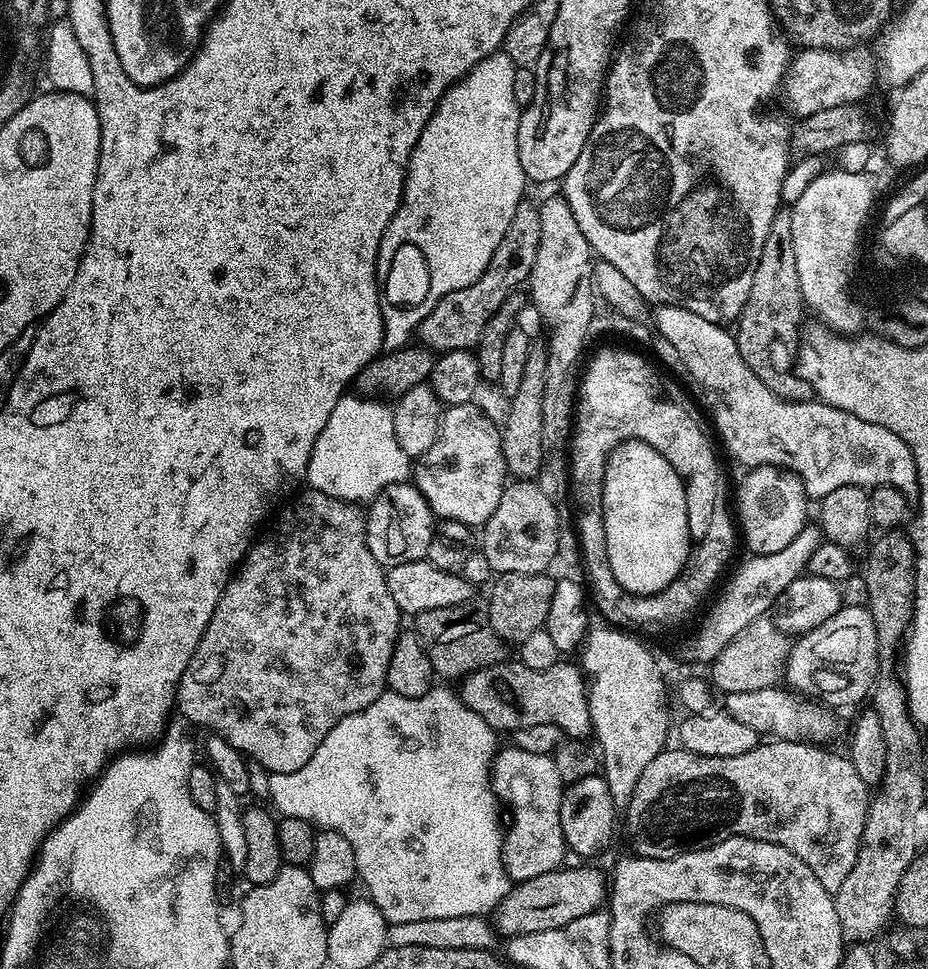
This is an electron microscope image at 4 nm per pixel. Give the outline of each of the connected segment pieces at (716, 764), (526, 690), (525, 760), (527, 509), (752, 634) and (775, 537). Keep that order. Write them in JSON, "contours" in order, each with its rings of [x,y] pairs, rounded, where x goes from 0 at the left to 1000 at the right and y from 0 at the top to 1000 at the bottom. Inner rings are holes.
{"contours":[[[[832,762],[827,766],[816,768],[813,774],[804,774],[804,778],[791,778],[791,782],[758,780],[756,778],[740,776],[738,772],[732,770],[717,771],[714,776],[707,779],[705,786],[700,786],[700,791],[696,791],[696,795],[692,795],[692,801],[688,803],[688,807],[683,811],[683,817],[675,831],[675,837],[677,837],[677,867],[681,870],[680,878],[688,883],[713,888],[730,882],[730,880],[742,873],[754,873],[760,869],[770,868],[773,865],[807,863],[814,867],[824,867],[825,869],[834,869],[838,873],[847,873],[847,877],[851,877],[857,883],[864,885],[864,890],[869,890],[869,894],[873,894],[873,898],[877,898],[877,906],[881,906],[881,910],[886,910],[889,918],[900,923],[907,914],[907,910],[912,910],[912,902],[916,902],[916,898],[922,889],[923,877],[927,875],[927,861],[931,856],[931,848],[935,839],[936,810],[927,802],[925,795],[920,795],[920,791],[913,779],[905,777],[904,780],[901,776],[892,777],[886,772],[878,772],[881,770],[875,766],[843,764],[839,762]]],[[[559,683],[547,684],[529,685],[527,689],[517,689],[514,693],[499,699],[497,706],[500,707],[494,711],[497,724],[506,733],[511,733],[511,737],[519,740],[531,753],[539,753],[539,751],[555,753],[578,749],[581,746],[596,746],[597,749],[605,751],[609,761],[629,762],[635,759],[634,712],[630,699],[620,684],[616,686],[600,683],[588,691],[568,689],[566,685]]],[[[555,770],[540,771],[530,782],[528,794],[528,816],[540,831],[552,837],[552,847],[547,850],[547,859],[542,860],[539,868],[539,891],[548,909],[559,910],[580,906],[580,902],[597,900],[609,891],[610,872],[603,846],[603,829],[608,822],[609,806],[603,804],[601,791],[597,791],[594,779],[573,778]]],[[[557,494],[552,498],[544,503],[537,526],[519,542],[522,574],[534,592],[585,591],[603,566],[603,533],[599,520],[573,495]]],[[[827,635],[818,636],[804,650],[800,650],[765,683],[766,705],[777,710],[777,715],[798,714],[800,712],[821,712],[835,710],[845,702],[845,684],[849,682],[851,656],[842,652],[835,639]]],[[[811,483],[793,508],[791,533],[795,538],[795,549],[800,561],[809,573],[838,572],[838,568],[849,563],[863,546],[869,543],[872,513],[862,492],[839,483]]]]}

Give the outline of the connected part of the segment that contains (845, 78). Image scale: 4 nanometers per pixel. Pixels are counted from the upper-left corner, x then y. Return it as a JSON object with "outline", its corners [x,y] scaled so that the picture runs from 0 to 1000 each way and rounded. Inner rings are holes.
{"outline":[[[915,49],[913,52],[898,52],[894,50],[869,50],[852,59],[849,73],[845,76],[843,100],[855,116],[855,121],[865,122],[877,118],[881,114],[894,114],[899,109],[920,107],[930,104],[930,99],[944,87],[944,66],[940,58],[931,50]]]}

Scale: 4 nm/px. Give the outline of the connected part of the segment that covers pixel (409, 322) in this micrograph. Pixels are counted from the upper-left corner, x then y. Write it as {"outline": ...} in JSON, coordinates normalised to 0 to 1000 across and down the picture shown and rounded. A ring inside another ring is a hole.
{"outline":[[[536,52],[528,58],[516,62],[500,79],[480,95],[470,115],[461,124],[461,129],[455,134],[450,147],[444,156],[444,162],[440,165],[440,172],[435,183],[435,202],[431,205],[431,215],[425,221],[420,233],[414,238],[409,248],[409,261],[405,263],[405,284],[407,286],[407,300],[412,307],[409,311],[409,327],[414,329],[414,359],[418,361],[433,360],[445,350],[446,344],[452,340],[453,334],[468,320],[468,316],[477,305],[489,299],[498,299],[511,292],[524,279],[538,258],[541,246],[554,225],[554,217],[566,205],[565,190],[567,183],[563,175],[563,167],[558,167],[558,130],[563,119],[561,108],[556,106],[556,76],[558,67],[551,58],[542,52]],[[448,260],[453,268],[444,268]]]}

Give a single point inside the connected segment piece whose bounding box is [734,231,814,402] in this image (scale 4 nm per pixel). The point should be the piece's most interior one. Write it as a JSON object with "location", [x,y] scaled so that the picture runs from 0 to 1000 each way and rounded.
{"location":[827,349]}

